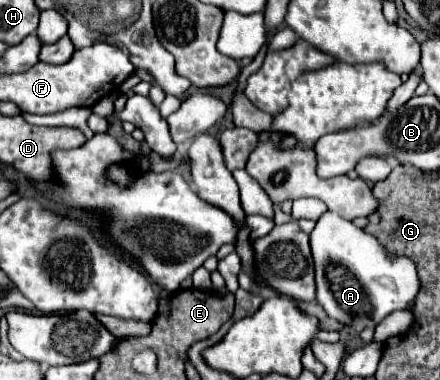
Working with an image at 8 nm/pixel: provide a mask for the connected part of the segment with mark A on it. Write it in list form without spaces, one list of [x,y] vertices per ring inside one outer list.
[[[327,211],[311,233],[311,251],[315,263],[317,303],[327,317],[361,333],[365,327],[377,327],[393,311],[411,309],[419,293],[419,275],[413,259],[393,257],[381,249],[371,235],[343,219],[339,213]]]

